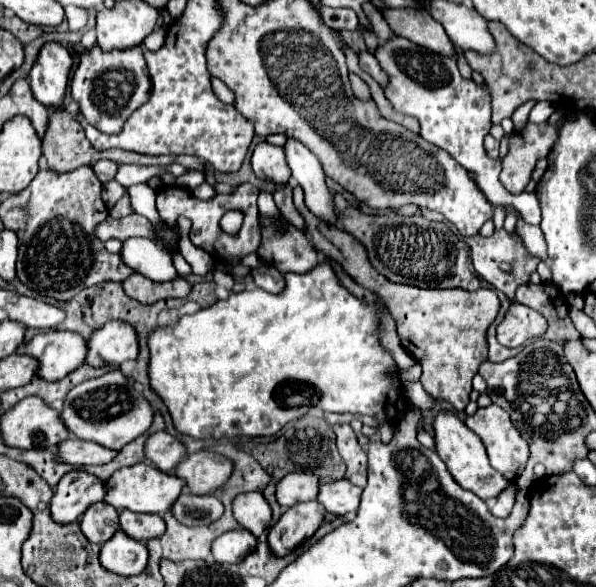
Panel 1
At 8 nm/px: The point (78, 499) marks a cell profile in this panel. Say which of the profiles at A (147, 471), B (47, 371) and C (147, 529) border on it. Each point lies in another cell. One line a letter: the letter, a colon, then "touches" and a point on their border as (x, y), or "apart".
A: touches (105, 491)
B: apart
C: apart

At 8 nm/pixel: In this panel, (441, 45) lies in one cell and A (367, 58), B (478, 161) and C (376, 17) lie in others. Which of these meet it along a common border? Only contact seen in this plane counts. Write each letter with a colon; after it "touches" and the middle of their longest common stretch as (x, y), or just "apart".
A: apart
B: touches (422, 46)
C: touches (387, 23)

